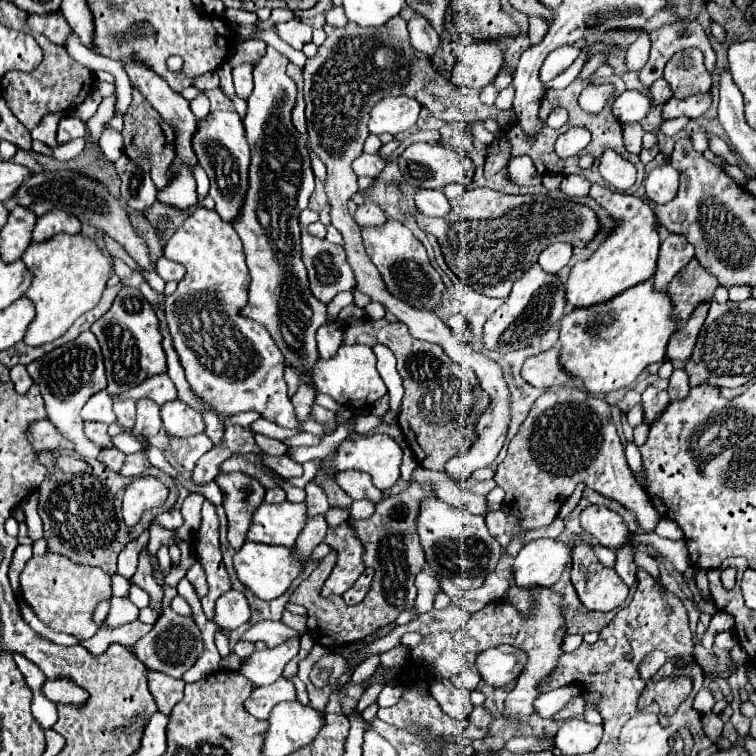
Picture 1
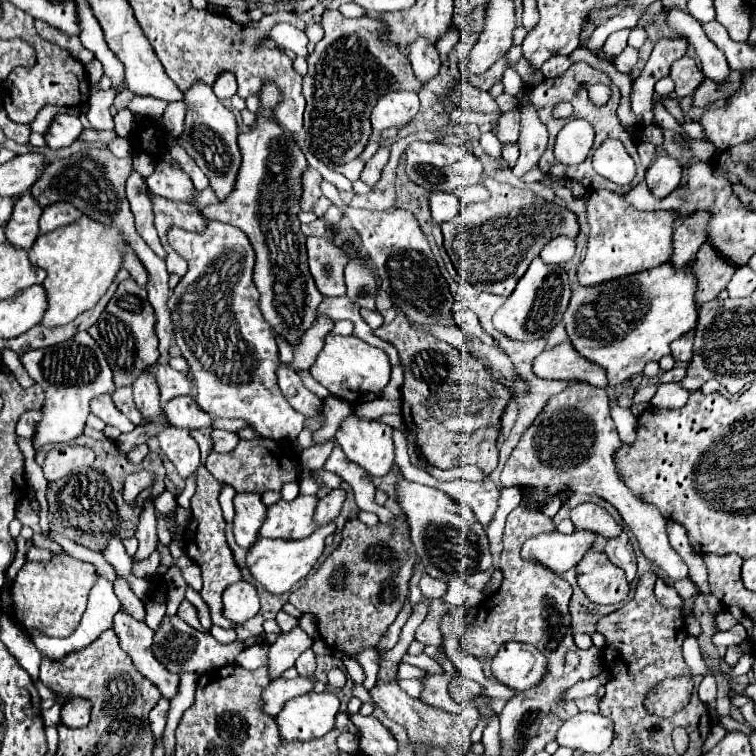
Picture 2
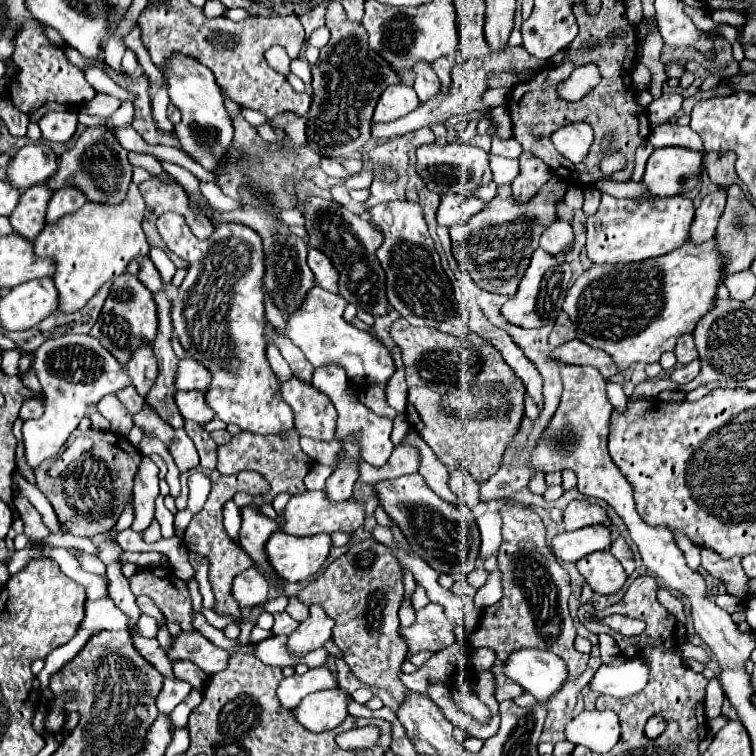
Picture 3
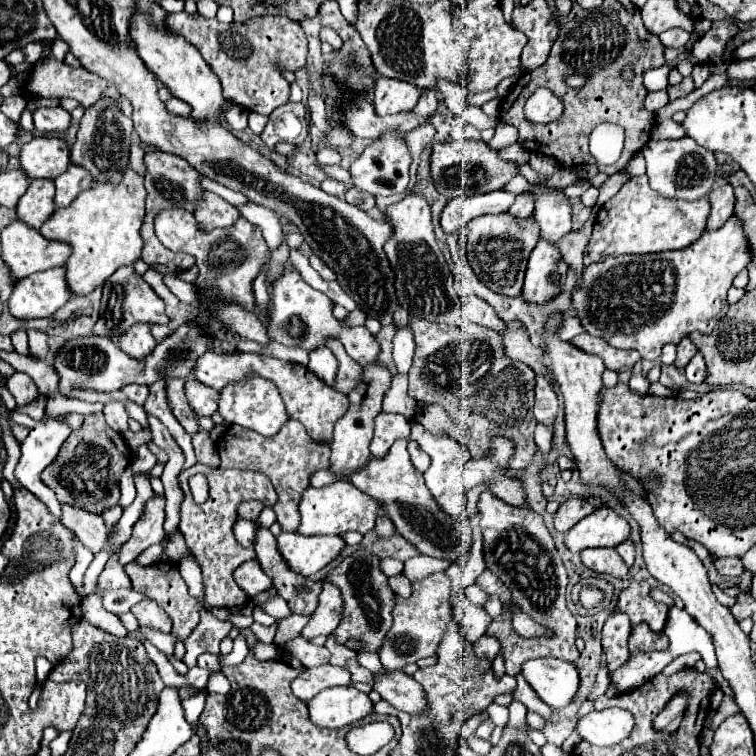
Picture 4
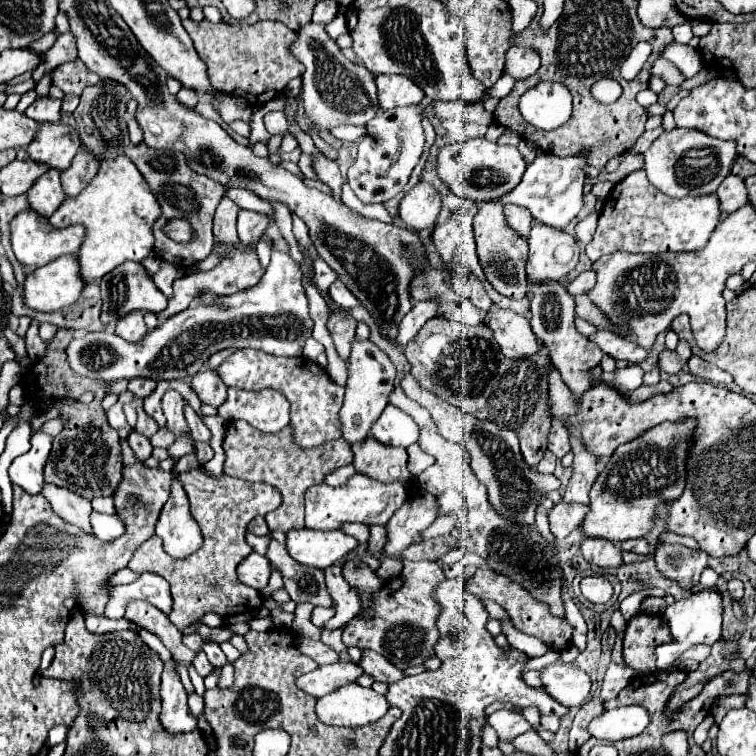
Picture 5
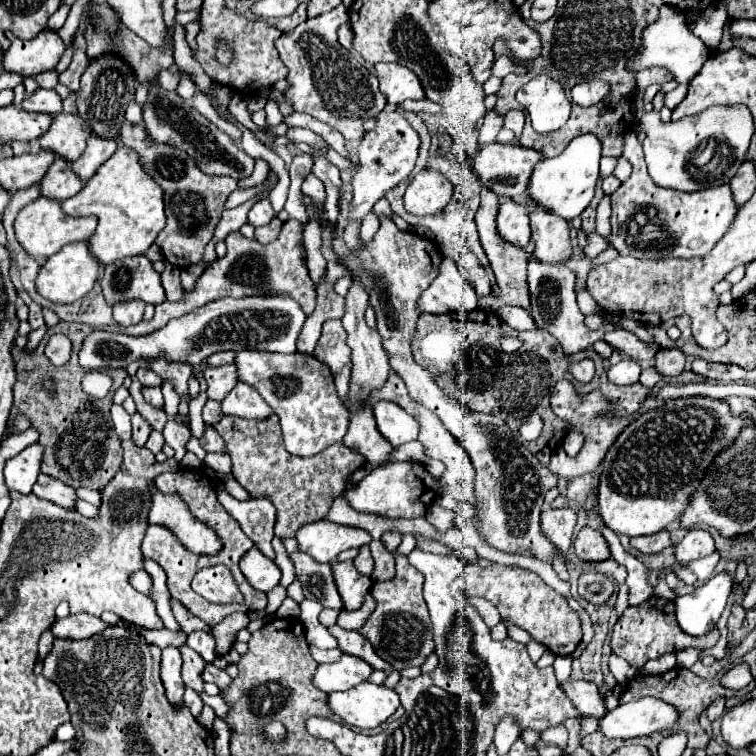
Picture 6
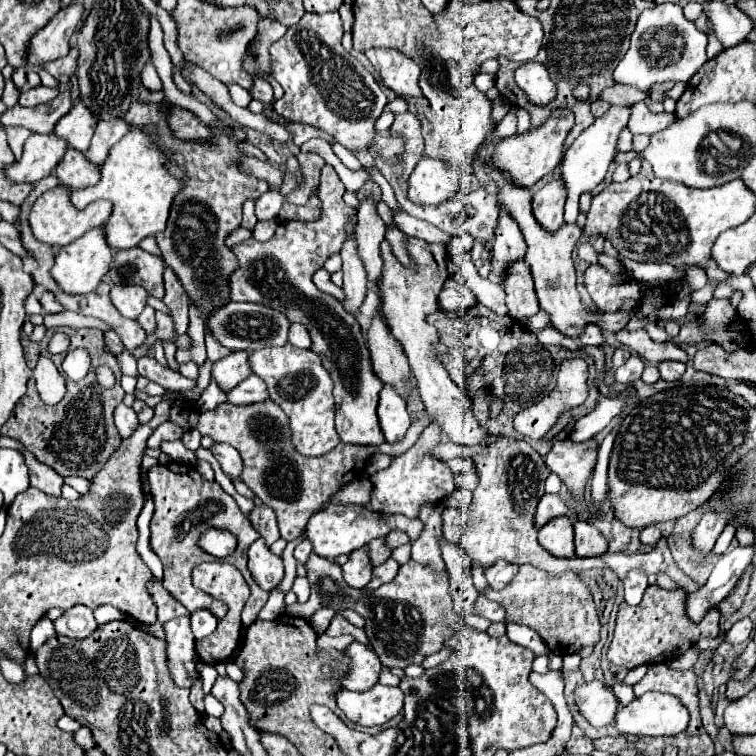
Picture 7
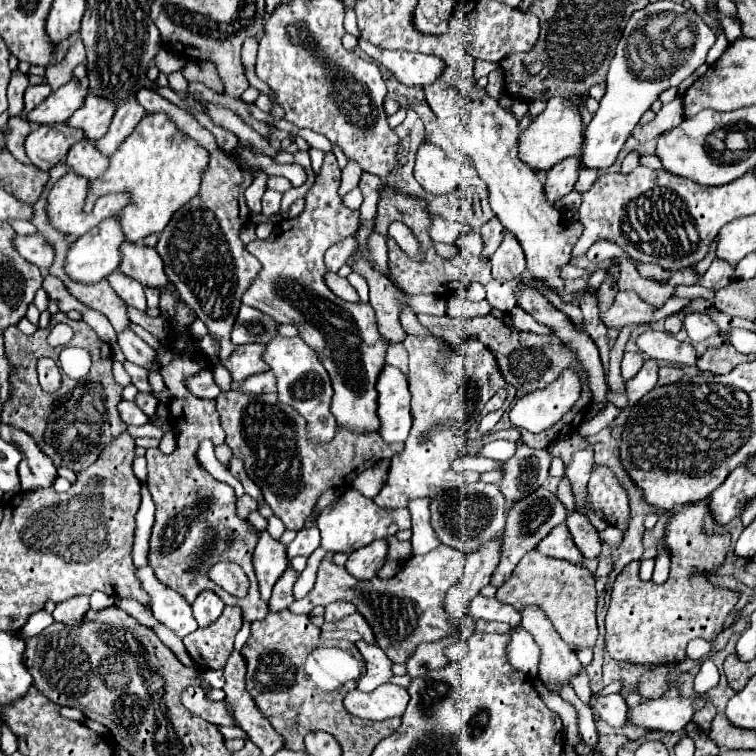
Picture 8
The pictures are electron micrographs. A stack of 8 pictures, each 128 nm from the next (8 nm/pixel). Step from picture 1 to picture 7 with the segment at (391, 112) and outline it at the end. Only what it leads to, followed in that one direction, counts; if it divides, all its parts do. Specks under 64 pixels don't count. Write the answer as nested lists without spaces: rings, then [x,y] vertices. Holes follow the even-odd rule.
[[[372,48],[367,50],[365,55],[370,60],[370,64],[380,72],[384,84],[392,88],[396,94],[402,94],[402,96],[422,94],[418,86],[422,66],[416,64],[410,56],[390,48]]]

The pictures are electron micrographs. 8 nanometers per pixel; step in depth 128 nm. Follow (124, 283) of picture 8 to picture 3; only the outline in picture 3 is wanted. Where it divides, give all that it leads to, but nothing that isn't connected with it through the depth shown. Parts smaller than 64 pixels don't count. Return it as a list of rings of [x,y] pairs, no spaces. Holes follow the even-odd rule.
[[[140,344],[132,352],[128,360],[128,374],[132,376],[132,384],[136,386],[138,394],[146,396],[158,376],[158,362],[150,344]]]

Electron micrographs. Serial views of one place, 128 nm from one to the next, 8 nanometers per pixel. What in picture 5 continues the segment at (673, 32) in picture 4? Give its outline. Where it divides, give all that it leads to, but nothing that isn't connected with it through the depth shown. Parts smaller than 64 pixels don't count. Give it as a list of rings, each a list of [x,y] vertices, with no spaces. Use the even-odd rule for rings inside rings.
[[[684,20],[682,24],[674,26],[672,32],[674,32],[674,40],[676,40],[676,42],[684,42],[684,44],[688,44],[690,38],[692,38],[692,24],[690,24],[690,20]]]

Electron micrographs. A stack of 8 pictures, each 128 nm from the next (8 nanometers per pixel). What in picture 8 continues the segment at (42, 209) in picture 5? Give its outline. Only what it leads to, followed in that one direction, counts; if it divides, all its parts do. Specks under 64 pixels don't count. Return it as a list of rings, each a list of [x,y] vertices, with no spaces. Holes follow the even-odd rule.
[[[84,138],[84,140],[80,140],[78,144],[74,144],[70,148],[68,158],[66,158],[66,164],[76,174],[82,174],[88,180],[94,180],[100,174],[104,174],[104,170],[108,170],[110,158],[106,154],[102,154],[92,140]]]

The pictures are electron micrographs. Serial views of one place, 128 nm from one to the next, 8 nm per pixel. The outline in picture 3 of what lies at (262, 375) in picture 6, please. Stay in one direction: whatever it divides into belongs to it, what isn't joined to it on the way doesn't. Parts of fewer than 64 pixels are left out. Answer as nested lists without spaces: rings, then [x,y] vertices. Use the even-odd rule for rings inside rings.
[[[184,358],[178,364],[178,374],[176,374],[176,388],[178,390],[202,390],[206,392],[210,388],[212,374],[206,366],[202,366],[194,358]],[[296,376],[280,382],[280,394],[284,402],[294,410],[294,426],[300,436],[334,440],[338,412],[328,396]]]

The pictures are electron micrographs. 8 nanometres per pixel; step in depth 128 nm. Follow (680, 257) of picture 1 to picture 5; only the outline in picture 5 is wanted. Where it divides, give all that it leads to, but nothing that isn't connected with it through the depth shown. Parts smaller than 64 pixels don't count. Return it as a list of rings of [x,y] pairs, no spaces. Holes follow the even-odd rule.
[[[730,174],[722,184],[720,188],[716,190],[716,194],[720,196],[720,202],[722,202],[722,212],[724,214],[732,214],[734,210],[738,210],[740,206],[744,206],[748,202],[748,190],[746,190],[746,184],[744,184],[744,178],[742,176],[736,176],[736,174]]]

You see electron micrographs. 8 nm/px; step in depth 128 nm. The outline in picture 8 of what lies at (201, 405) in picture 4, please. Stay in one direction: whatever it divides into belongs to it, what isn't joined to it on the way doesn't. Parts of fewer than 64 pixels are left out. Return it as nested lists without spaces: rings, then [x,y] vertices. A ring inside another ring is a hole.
[[[254,342],[254,344],[238,346],[232,352],[232,356],[228,360],[224,360],[228,370],[232,372],[232,380],[242,382],[252,374],[268,370],[268,364],[264,362],[264,352],[266,352],[266,344]]]

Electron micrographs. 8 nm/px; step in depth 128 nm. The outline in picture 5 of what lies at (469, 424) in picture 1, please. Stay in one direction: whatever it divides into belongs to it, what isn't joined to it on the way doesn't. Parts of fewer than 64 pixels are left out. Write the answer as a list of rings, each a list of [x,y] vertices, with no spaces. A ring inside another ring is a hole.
[[[432,318],[420,332],[408,342],[406,360],[412,364],[412,376],[442,396],[462,412],[472,412],[476,418],[490,418],[504,428],[512,428],[520,438],[524,460],[536,468],[546,452],[550,434],[550,412],[548,412],[548,348],[540,342],[540,350],[532,358],[506,358],[494,342],[492,330],[486,324],[468,326],[462,322]]]

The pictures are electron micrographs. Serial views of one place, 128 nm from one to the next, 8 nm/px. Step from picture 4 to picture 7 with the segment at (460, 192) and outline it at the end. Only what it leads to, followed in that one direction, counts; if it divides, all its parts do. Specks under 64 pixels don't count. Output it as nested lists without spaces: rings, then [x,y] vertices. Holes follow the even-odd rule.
[[[572,112],[566,114],[552,114],[546,118],[546,122],[534,130],[522,132],[522,134],[514,134],[510,138],[500,140],[494,150],[492,150],[492,160],[504,168],[504,172],[508,172],[516,182],[524,184],[524,186],[534,186],[538,180],[542,180],[544,176],[552,176],[556,172],[556,168],[560,168],[560,160],[564,158],[566,152],[566,136],[570,132],[570,128],[574,126],[574,116]]]

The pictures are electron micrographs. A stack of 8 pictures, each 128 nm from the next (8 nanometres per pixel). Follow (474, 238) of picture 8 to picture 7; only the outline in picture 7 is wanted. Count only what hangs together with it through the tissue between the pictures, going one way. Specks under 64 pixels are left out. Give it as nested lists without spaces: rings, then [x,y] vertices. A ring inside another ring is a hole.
[[[462,234],[462,236],[454,236],[448,244],[448,254],[468,254],[472,248],[474,238],[470,234]]]

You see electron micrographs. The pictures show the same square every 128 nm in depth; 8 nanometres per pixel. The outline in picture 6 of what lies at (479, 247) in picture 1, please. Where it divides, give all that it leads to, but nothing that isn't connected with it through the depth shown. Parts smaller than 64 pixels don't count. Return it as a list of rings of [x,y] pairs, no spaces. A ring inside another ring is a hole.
[[[482,188],[482,202],[480,208],[476,212],[476,226],[478,226],[478,234],[480,234],[480,242],[482,248],[490,260],[490,266],[494,270],[496,276],[496,284],[500,288],[498,294],[490,294],[480,298],[478,306],[486,312],[494,312],[500,306],[520,306],[520,308],[530,308],[530,292],[528,292],[528,282],[526,282],[526,266],[528,266],[528,254],[520,248],[512,248],[512,244],[504,244],[504,240],[500,240],[496,236],[496,212],[498,212],[498,196],[490,190],[490,188]]]

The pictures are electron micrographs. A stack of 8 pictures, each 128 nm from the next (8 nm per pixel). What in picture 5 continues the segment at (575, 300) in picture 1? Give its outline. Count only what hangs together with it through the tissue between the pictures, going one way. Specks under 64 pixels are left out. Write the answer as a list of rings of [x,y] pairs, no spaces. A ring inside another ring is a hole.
[[[644,168],[634,170],[610,192],[598,220],[596,234],[586,246],[586,256],[596,262],[600,256],[626,250],[636,254],[662,254],[662,252],[696,252],[708,244],[722,218],[720,200],[716,194],[670,198],[664,196],[646,178]]]

